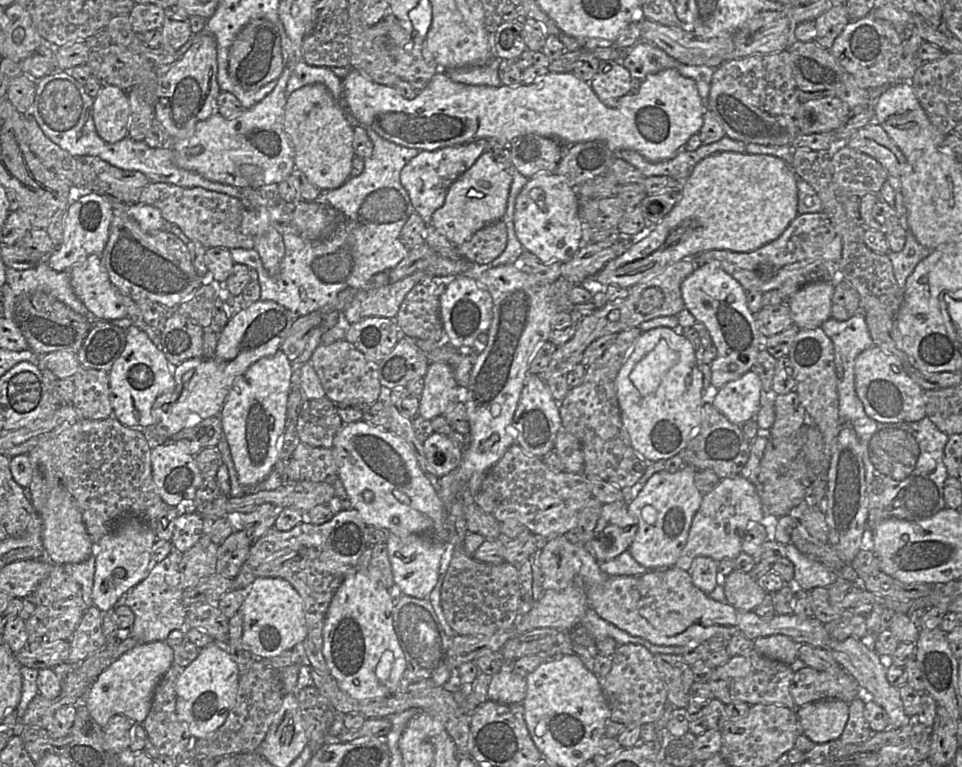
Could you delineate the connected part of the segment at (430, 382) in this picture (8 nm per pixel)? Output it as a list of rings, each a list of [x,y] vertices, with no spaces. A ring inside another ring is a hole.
[[[442,362],[429,363],[419,398],[418,415],[431,421],[443,415],[461,399],[462,389],[457,384],[450,365]]]

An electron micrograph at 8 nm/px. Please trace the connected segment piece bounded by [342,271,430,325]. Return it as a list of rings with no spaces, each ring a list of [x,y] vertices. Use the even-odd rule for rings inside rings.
[[[416,271],[380,288],[359,291],[342,312],[343,323],[352,324],[370,316],[395,319],[407,293],[418,283],[426,284],[429,278],[425,271]]]

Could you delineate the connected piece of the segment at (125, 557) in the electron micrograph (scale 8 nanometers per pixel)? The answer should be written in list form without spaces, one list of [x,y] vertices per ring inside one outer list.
[[[135,516],[124,517],[98,543],[93,544],[96,556],[94,584],[92,588],[93,605],[102,612],[111,610],[124,593],[147,577],[150,571],[151,551],[157,537],[153,528]]]

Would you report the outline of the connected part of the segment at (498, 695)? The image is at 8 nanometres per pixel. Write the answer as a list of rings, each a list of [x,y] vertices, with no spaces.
[[[500,671],[493,676],[487,698],[502,704],[521,704],[526,697],[526,680],[513,671]]]

